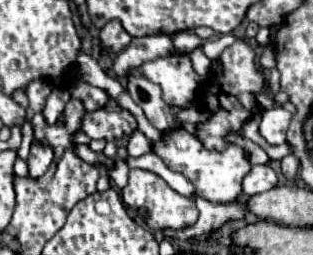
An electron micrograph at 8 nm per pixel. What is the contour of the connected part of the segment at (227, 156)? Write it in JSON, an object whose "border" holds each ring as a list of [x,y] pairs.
{"border":[[[175,130],[173,134],[163,136],[157,144],[153,144],[153,150],[163,158],[169,170],[181,172],[185,178],[189,178],[201,198],[215,204],[235,202],[241,196],[241,182],[251,170],[251,162],[243,148],[229,144],[223,152],[211,152],[205,150],[203,144],[199,144],[199,140],[195,140],[195,136],[191,136],[187,130]]]}

